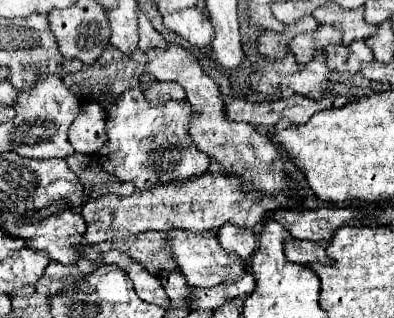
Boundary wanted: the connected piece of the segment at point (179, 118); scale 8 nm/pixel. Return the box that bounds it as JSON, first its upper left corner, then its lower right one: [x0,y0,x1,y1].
[95,86,209,190]

